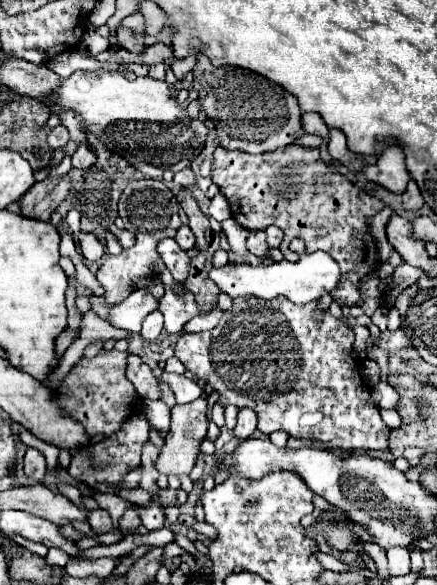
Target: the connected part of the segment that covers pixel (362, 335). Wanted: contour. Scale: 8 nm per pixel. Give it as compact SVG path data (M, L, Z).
M352 325L348 326L355 334L355 342L353 348L357 353L366 348L366 342L370 336L369 330L365 326Z

